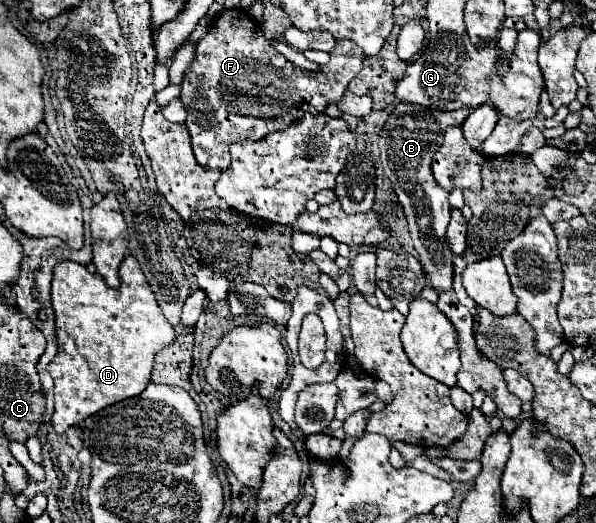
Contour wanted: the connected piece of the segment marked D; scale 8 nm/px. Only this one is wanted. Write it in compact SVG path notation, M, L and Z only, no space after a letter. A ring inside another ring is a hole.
M126 256L122 260L118 288L108 288L104 278L98 272L88 270L78 262L56 264L54 278L52 278L52 308L56 314L58 354L48 364L48 372L54 378L52 426L56 434L64 434L68 426L78 424L80 420L96 414L98 410L114 402L138 396L150 382L150 372L152 372L156 352L172 344L176 336L174 328L164 318L154 298L154 292L148 288L142 268L134 256Z

